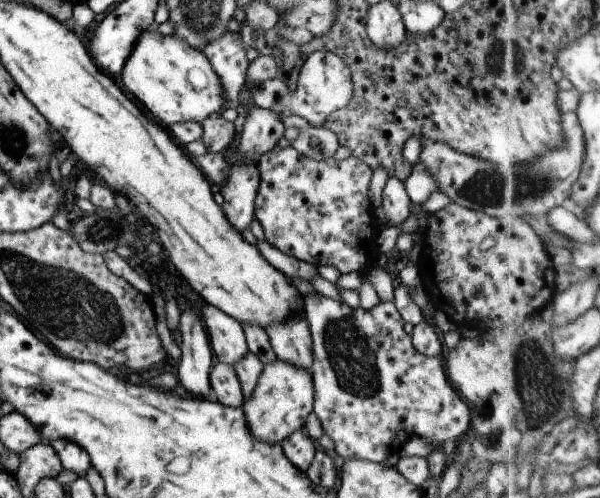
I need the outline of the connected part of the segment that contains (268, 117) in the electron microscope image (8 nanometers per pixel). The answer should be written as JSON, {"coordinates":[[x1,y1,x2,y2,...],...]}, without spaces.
{"coordinates":[[257,103,249,109,239,137,239,149,249,159,257,163,267,151,277,146,284,136,285,127,282,122,283,113,259,107]]}

